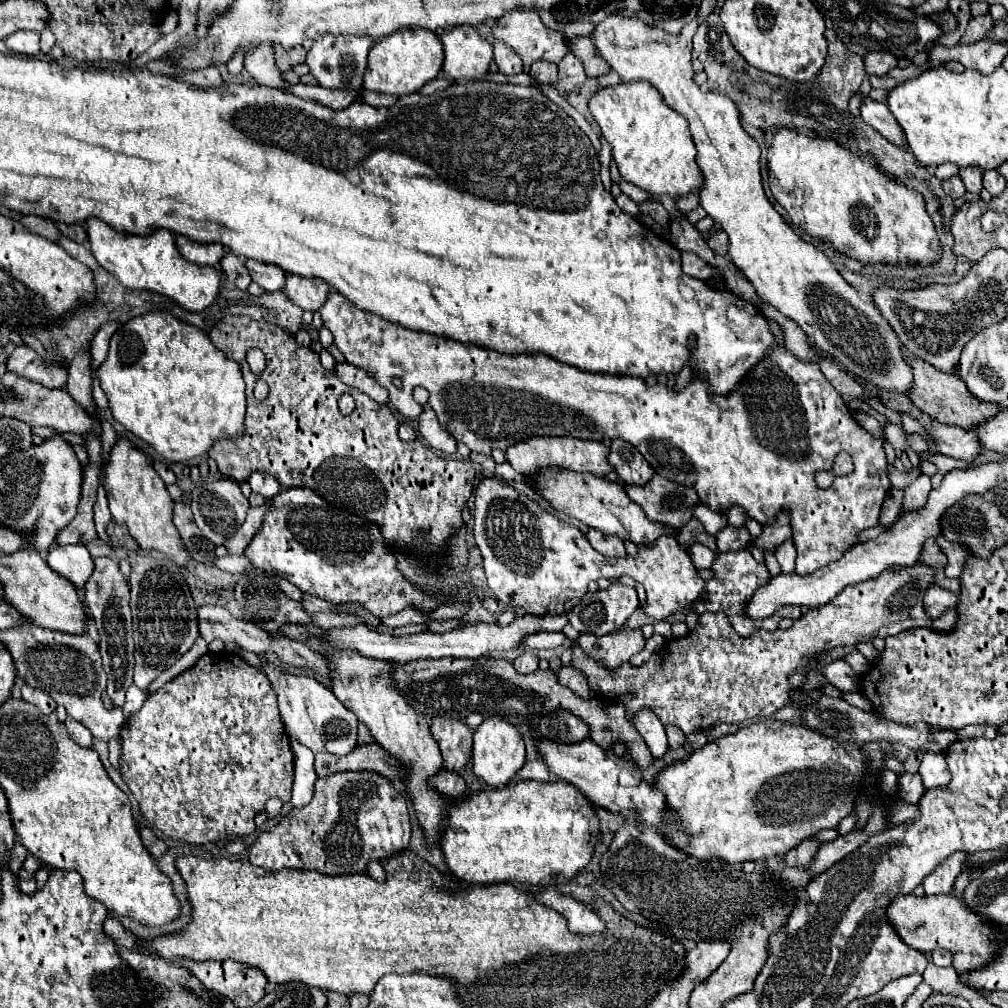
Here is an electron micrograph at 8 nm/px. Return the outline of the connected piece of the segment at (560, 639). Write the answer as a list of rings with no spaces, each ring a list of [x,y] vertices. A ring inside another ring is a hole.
[[[538,632],[532,634],[530,638],[522,640],[524,650],[542,650],[542,648],[558,648],[564,644],[564,634],[562,632]]]

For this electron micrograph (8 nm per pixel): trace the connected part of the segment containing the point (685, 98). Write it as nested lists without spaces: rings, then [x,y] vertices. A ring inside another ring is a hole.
[[[610,14],[610,18],[604,18],[596,26],[590,38],[598,54],[602,54],[608,66],[612,66],[612,70],[620,74],[622,82],[648,80],[652,86],[658,88],[658,92],[664,96],[670,108],[674,108],[678,114],[688,118],[692,140],[698,148],[696,162],[700,166],[702,180],[704,180],[700,188],[700,206],[728,234],[730,238],[728,256],[756,288],[762,302],[772,304],[786,318],[794,320],[818,350],[836,358],[848,372],[854,372],[866,384],[872,384],[878,390],[886,390],[886,392],[910,394],[910,382],[912,382],[910,364],[906,362],[902,342],[898,342],[898,336],[894,334],[894,330],[890,330],[890,324],[882,318],[880,310],[868,298],[862,298],[858,290],[854,290],[840,276],[840,272],[834,268],[834,264],[828,260],[828,256],[822,250],[804,242],[772,208],[762,188],[760,148],[756,140],[742,130],[736,104],[728,96],[722,96],[716,92],[704,94],[704,90],[694,82],[690,54],[692,54],[692,36],[699,26],[698,21],[694,20],[688,23],[680,34],[674,36],[674,34],[666,34],[664,30],[654,30],[654,26],[646,26],[644,22],[638,22],[638,18],[618,18],[618,14]]]

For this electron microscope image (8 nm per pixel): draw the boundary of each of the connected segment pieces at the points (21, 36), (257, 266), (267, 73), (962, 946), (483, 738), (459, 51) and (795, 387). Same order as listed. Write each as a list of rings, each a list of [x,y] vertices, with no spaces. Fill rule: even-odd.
[[[30,30],[14,32],[12,36],[6,38],[6,46],[8,46],[8,50],[12,50],[14,54],[36,56],[36,54],[40,52],[40,34],[38,34],[38,32],[30,32]]]
[[[246,260],[244,266],[248,268],[252,282],[256,282],[258,286],[262,286],[266,292],[276,292],[284,288],[284,270],[272,264],[264,264],[258,260]]]
[[[254,46],[254,50],[246,50],[244,68],[250,72],[250,76],[258,84],[266,84],[266,86],[274,86],[274,88],[288,86],[280,78],[280,70],[274,64],[272,46]]]
[[[898,894],[890,902],[890,908],[886,908],[886,916],[894,926],[894,930],[900,934],[902,942],[906,942],[906,946],[924,954],[936,948],[950,950],[954,954],[954,966],[958,972],[974,970],[988,964],[998,952],[996,940],[1004,936],[1004,932],[996,930],[996,926],[992,926],[978,914],[972,914],[964,906],[964,902],[958,898],[952,898],[952,894],[936,894],[936,896]]]
[[[486,718],[476,734],[474,734],[474,746],[472,746],[472,772],[480,782],[484,782],[490,788],[500,788],[510,782],[510,778],[524,766],[526,762],[526,750],[524,750],[524,740],[520,732],[508,724],[502,718]]]
[[[456,26],[442,36],[444,74],[452,80],[482,80],[490,72],[492,44],[474,26]]]
[[[336,290],[330,292],[320,316],[324,326],[332,332],[334,344],[344,354],[346,362],[364,366],[384,388],[388,388],[390,402],[404,418],[416,420],[424,410],[412,396],[414,388],[422,386],[430,392],[428,406],[436,412],[440,426],[458,442],[464,442],[472,452],[490,456],[494,448],[506,450],[508,446],[534,436],[570,436],[580,440],[622,438],[638,448],[656,474],[694,488],[700,502],[710,510],[726,512],[730,506],[740,506],[748,518],[756,520],[760,526],[770,526],[780,512],[788,512],[792,542],[798,552],[796,572],[800,576],[812,574],[814,570],[838,560],[850,546],[854,546],[860,530],[874,528],[880,518],[882,502],[892,488],[884,454],[886,438],[870,434],[850,416],[848,406],[816,364],[796,360],[782,346],[770,350],[768,356],[748,374],[744,384],[728,398],[722,398],[708,390],[706,380],[692,380],[684,392],[676,394],[668,384],[648,386],[642,378],[588,374],[546,358],[544,354],[506,356],[454,342],[450,338],[406,330],[404,326],[386,322],[376,314],[358,310]],[[392,378],[400,378],[402,384],[394,386]],[[840,452],[852,456],[854,472],[834,478],[834,484],[826,490],[818,488],[814,474],[820,470],[830,472],[834,458]]]

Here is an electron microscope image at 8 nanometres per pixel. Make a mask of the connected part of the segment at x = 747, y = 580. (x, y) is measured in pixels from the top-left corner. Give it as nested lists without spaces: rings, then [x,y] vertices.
[[[748,550],[718,554],[718,558],[716,558],[714,564],[712,564],[712,570],[714,570],[716,578],[710,580],[710,582],[706,582],[706,602],[700,602],[700,600],[694,602],[694,610],[696,610],[698,614],[702,614],[702,612],[720,612],[720,610],[722,610],[722,612],[730,618],[734,630],[736,630],[738,634],[742,634],[742,636],[752,634],[754,628],[776,630],[776,628],[778,628],[778,622],[783,618],[791,618],[793,621],[800,618],[801,610],[798,606],[783,606],[772,618],[762,620],[762,622],[760,622],[760,620],[758,620],[758,622],[752,622],[752,620],[748,620],[748,618],[742,614],[742,610],[744,610],[746,602],[750,600],[750,596],[754,594],[754,590],[770,580],[770,574],[768,574],[766,566],[764,566],[764,564],[756,564],[756,560],[752,558],[752,554],[748,554]]]

